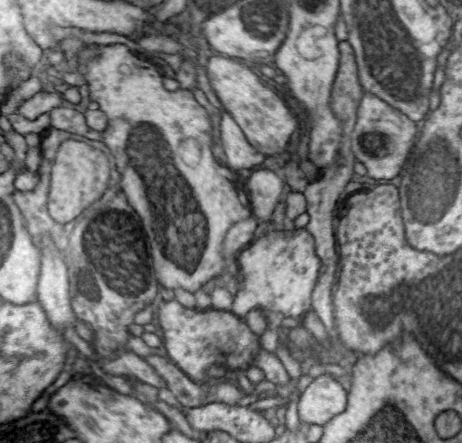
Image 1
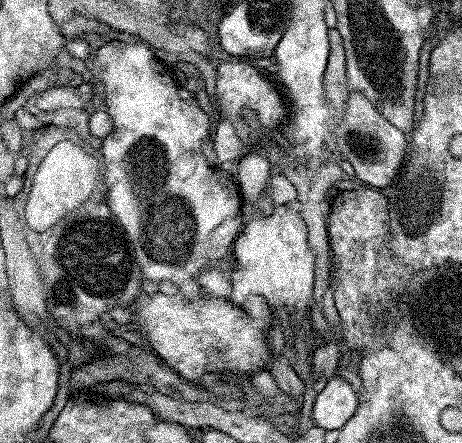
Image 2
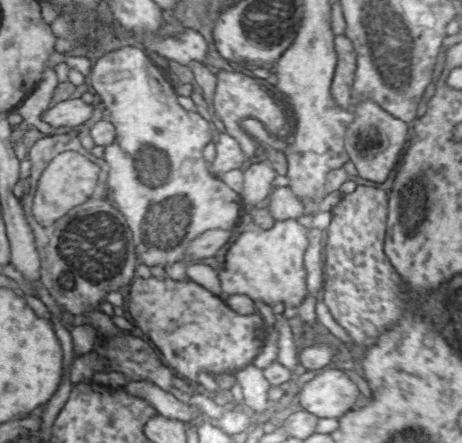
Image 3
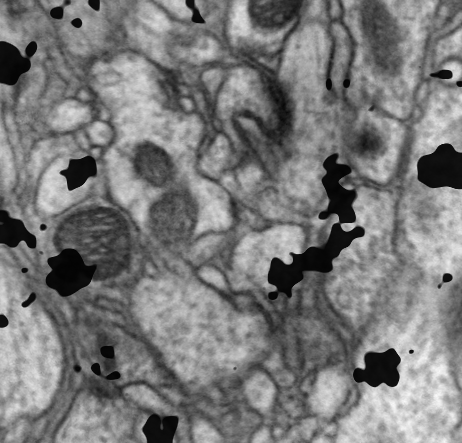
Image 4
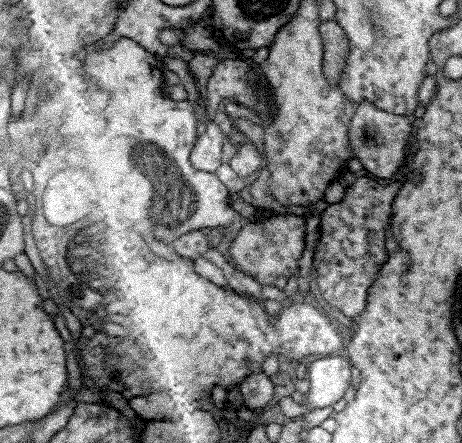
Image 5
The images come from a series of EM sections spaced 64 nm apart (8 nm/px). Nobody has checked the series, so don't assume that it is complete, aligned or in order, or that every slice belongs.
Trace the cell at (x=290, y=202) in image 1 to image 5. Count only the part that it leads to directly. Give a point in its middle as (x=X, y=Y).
(x=262, y=198)

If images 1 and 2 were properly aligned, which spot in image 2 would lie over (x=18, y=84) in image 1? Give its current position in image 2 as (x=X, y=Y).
(x=34, y=75)

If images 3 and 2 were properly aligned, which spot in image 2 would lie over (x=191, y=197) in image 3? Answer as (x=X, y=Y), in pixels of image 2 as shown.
(x=192, y=195)

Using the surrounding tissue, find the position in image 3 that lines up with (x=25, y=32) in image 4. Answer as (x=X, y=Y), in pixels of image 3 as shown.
(x=39, y=38)

